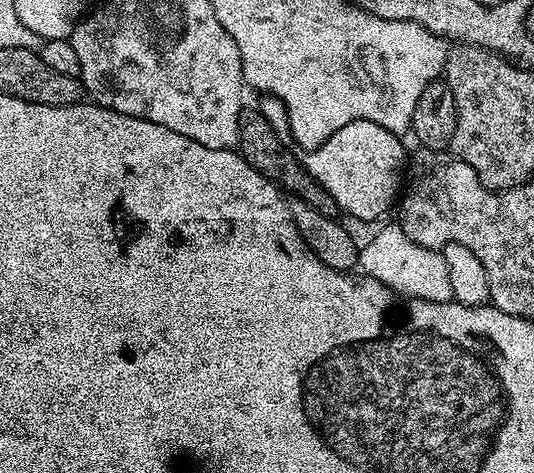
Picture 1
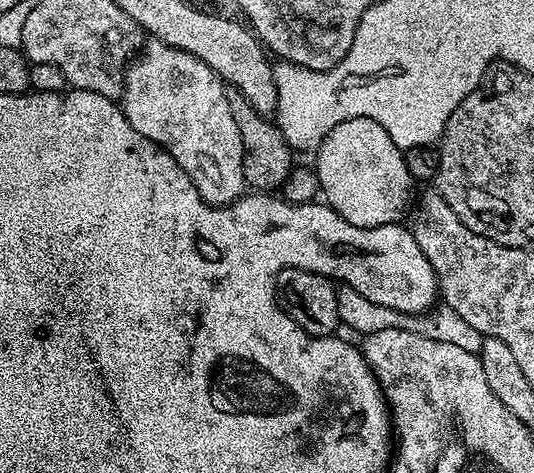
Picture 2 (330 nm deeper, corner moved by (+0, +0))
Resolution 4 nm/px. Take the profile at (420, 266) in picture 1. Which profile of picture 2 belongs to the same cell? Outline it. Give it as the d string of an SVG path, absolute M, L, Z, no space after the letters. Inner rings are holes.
M339 285L336 290L338 298L338 314L343 327L347 326L360 332L365 336L370 333L377 333L378 330L404 329L412 333L422 334L424 337L434 338L435 341L453 343L454 346L461 347L471 353L479 355L483 336L478 330L474 330L468 322L463 321L458 314L448 305L441 305L425 313L404 313L390 310L389 307L378 306L377 303L370 302L368 298L362 298L353 287Z

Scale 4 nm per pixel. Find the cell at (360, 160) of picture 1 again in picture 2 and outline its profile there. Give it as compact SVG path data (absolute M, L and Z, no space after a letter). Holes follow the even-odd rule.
M354 118L339 123L316 149L315 156L314 171L319 178L321 195L325 203L331 205L346 222L354 226L373 228L402 220L414 181L406 166L403 149L395 146L389 132L382 129L378 122L368 118Z

